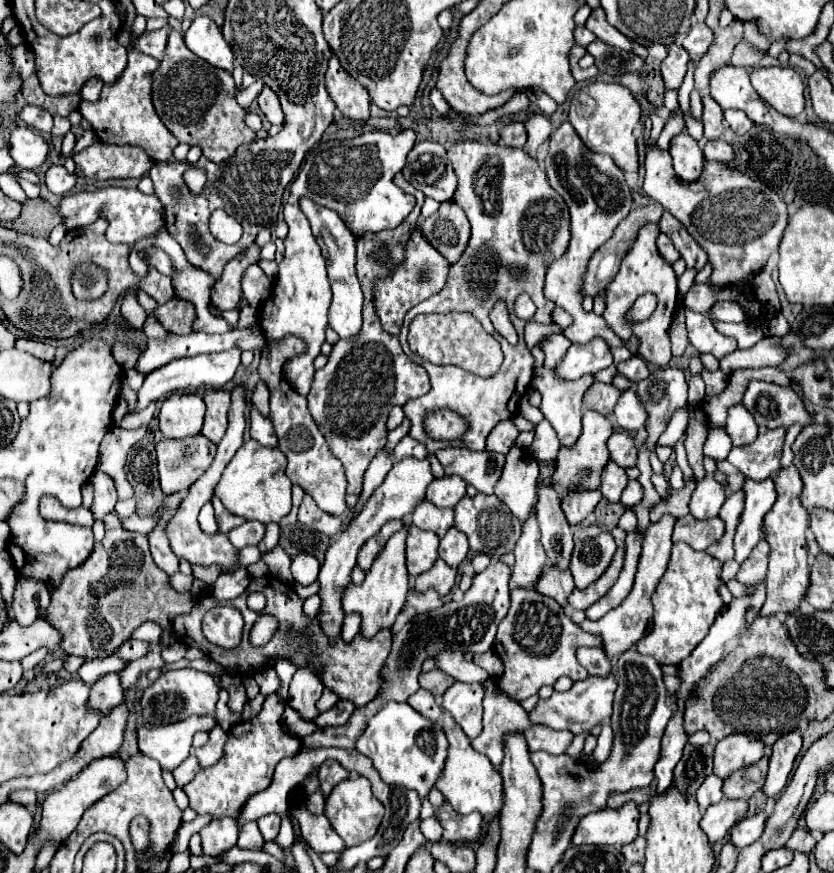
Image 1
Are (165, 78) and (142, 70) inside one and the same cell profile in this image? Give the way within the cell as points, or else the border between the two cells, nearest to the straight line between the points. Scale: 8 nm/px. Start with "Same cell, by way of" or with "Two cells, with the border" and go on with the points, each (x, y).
Two cells, with the border (160, 61), (160, 68), (156, 70), (152, 86), (153, 107), (156, 109), (164, 126), (176, 136), (179, 143)

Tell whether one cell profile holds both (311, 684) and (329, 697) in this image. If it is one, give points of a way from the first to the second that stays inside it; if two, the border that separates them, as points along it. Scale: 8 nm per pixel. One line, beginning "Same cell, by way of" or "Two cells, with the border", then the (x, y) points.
Two cells, with the border (321, 713), (317, 709), (317, 703), (318, 700), (322, 697), (322, 692), (325, 690), (325, 688)

